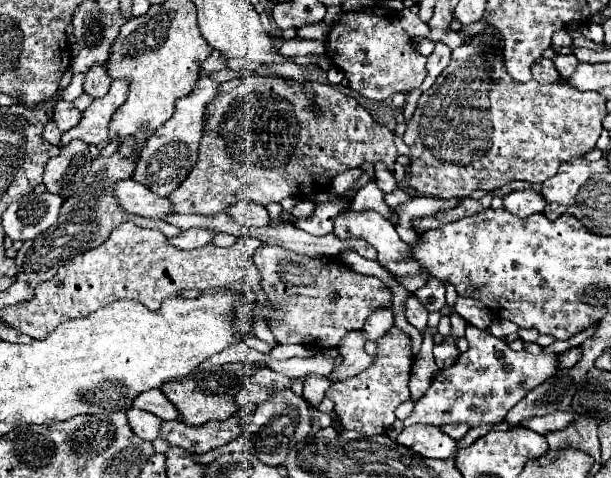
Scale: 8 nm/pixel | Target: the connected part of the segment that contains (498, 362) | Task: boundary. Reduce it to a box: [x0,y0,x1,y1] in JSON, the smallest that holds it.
[404,324,560,428]

